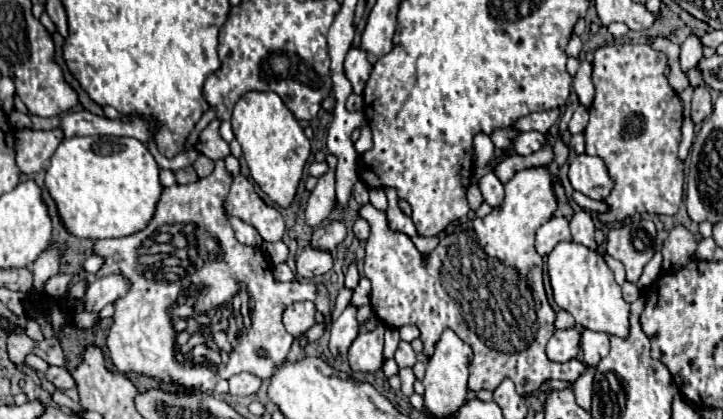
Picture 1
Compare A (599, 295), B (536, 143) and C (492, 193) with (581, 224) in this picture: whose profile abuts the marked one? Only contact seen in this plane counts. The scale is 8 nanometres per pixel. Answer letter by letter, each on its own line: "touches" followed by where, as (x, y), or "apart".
A: touches (585, 246)
B: apart
C: apart

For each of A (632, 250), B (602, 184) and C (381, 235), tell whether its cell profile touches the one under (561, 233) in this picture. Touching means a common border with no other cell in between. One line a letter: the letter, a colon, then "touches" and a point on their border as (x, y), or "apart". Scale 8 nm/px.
A: apart
B: apart
C: touches (535, 237)

